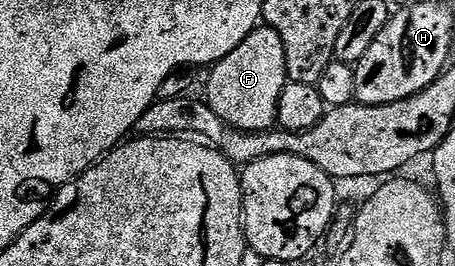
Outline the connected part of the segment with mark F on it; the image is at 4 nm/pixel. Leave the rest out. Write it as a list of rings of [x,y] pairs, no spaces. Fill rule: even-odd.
[[[269,27],[253,29],[248,39],[244,39],[236,51],[217,61],[209,73],[204,100],[225,125],[249,133],[275,128],[280,95],[288,80],[284,43],[276,30]]]

